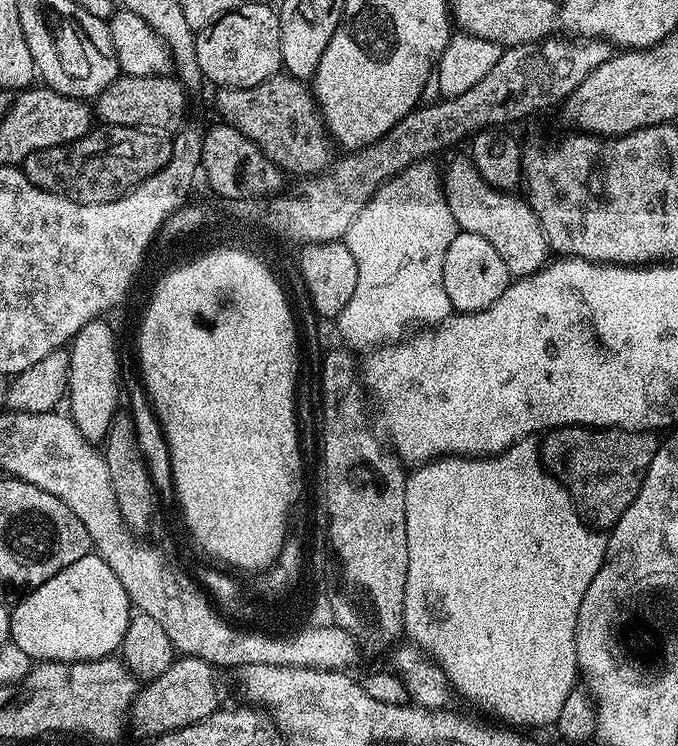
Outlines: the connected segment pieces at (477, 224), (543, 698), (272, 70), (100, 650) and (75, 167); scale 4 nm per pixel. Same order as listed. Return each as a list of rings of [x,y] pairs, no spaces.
[[[467,155],[456,156],[449,162],[448,169],[443,169],[442,183],[444,197],[450,206],[450,214],[454,214],[457,229],[486,238],[486,242],[490,242],[490,246],[498,250],[502,262],[506,262],[513,277],[532,276],[549,263],[548,239],[523,195],[501,192],[490,186],[482,178],[482,174],[478,174]]]
[[[529,438],[519,440],[517,444],[511,444],[504,452],[498,452],[491,456],[437,456],[436,459],[413,467],[407,473],[404,481],[404,501],[406,502],[406,550],[408,551],[408,569],[406,570],[406,590],[404,591],[404,631],[410,637],[411,643],[417,648],[428,653],[433,660],[439,664],[440,669],[446,674],[448,683],[452,685],[457,693],[460,692],[468,700],[473,700],[476,704],[481,704],[484,708],[490,708],[496,715],[502,716],[503,721],[516,724],[549,724],[555,725],[558,714],[562,714],[562,706],[566,703],[566,697],[570,695],[570,690],[577,687],[578,669],[576,667],[576,627],[578,626],[578,610],[582,606],[582,598],[586,598],[586,590],[590,582],[594,582],[594,574],[604,561],[604,555],[608,549],[608,536],[603,531],[597,530],[587,524],[576,511],[572,496],[559,484],[555,478],[548,473],[544,466],[544,460],[540,456],[540,444],[535,439]]]
[[[249,2],[246,6],[238,6],[222,18],[218,18],[210,26],[196,32],[196,53],[198,66],[202,70],[205,81],[210,85],[216,84],[222,88],[249,88],[266,82],[269,78],[281,71],[282,46],[280,45],[280,13],[275,7],[268,4]]]
[[[95,554],[78,558],[78,562],[70,562],[70,566],[58,570],[54,578],[42,582],[42,586],[31,589],[21,596],[24,597],[14,604],[10,612],[12,618],[10,640],[18,646],[18,650],[26,650],[26,654],[34,662],[57,660],[72,663],[111,657],[124,641],[126,626],[134,615],[126,590],[122,582],[118,582],[118,574],[114,574],[114,570],[110,570],[108,563]]]
[[[110,124],[93,127],[91,132],[87,132],[82,138],[69,144],[50,146],[46,150],[34,150],[34,154],[30,154],[24,159],[22,171],[25,178],[34,186],[38,186],[50,194],[70,198],[70,202],[105,204],[122,198],[127,192],[138,187],[146,178],[150,178],[158,170],[162,170],[166,166],[166,162],[170,162],[171,153],[171,139],[159,131]]]

